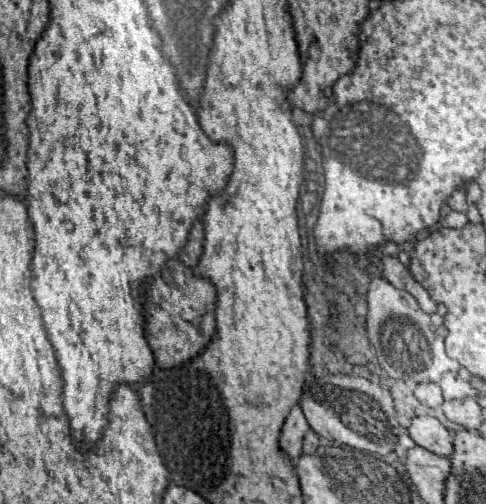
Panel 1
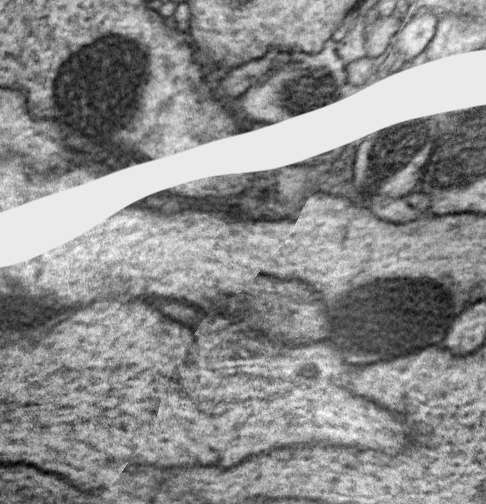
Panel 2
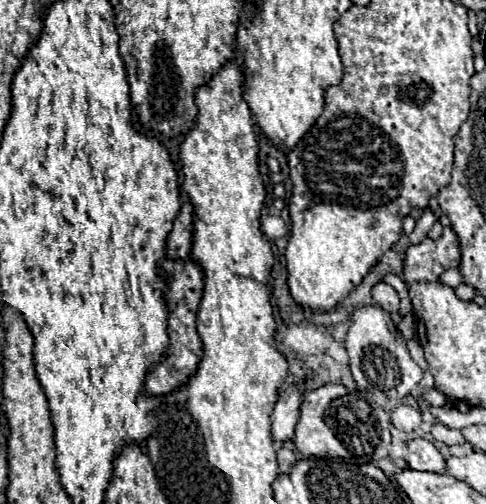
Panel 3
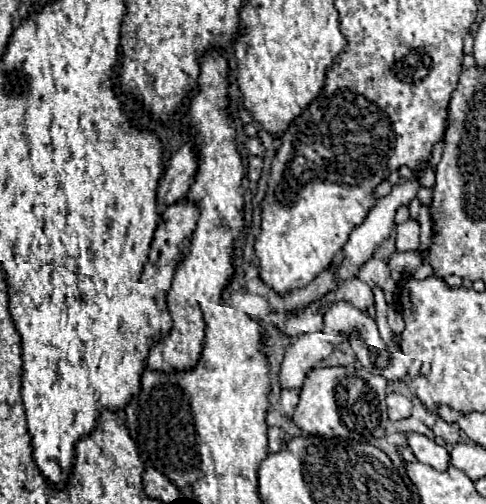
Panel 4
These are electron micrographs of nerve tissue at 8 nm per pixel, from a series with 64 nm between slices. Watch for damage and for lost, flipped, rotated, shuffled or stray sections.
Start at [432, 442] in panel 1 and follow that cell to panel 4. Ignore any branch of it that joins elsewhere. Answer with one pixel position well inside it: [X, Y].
[426, 451]

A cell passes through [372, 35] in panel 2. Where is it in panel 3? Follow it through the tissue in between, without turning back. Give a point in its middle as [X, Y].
[440, 432]

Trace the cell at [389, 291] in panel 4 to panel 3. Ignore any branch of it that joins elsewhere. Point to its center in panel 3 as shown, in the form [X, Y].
[388, 299]

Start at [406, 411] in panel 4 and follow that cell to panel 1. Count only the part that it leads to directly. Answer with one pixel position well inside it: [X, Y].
[430, 394]

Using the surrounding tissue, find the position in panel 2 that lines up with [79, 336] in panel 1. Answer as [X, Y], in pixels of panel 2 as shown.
[281, 415]

